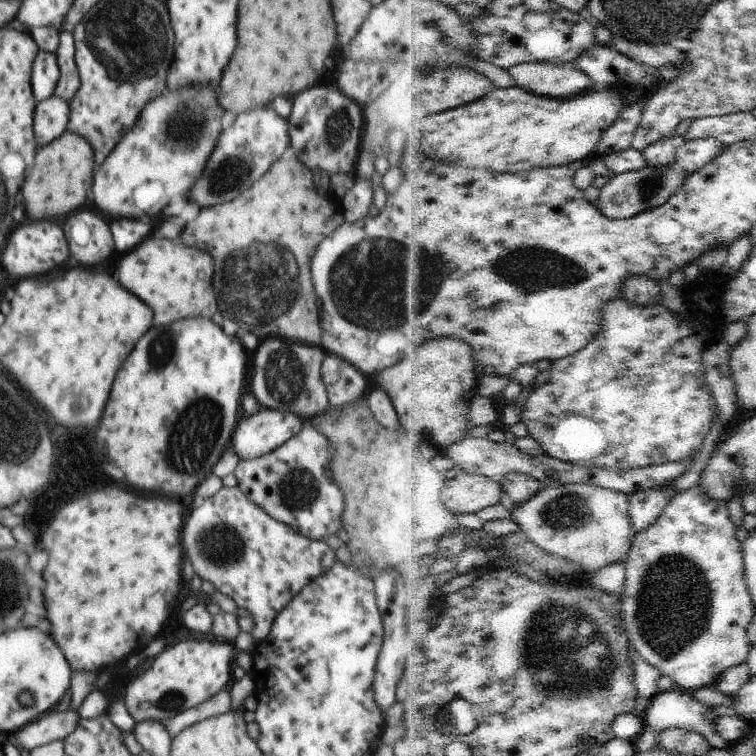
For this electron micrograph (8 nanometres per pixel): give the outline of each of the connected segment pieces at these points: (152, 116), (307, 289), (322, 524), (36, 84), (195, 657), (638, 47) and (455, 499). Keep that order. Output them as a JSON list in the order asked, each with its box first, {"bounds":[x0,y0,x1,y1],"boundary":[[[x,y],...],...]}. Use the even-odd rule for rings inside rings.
[{"bounds":[91,86,224,219],"boundary":[[[206,86],[206,88],[178,88],[178,90],[168,90],[154,98],[152,102],[142,108],[142,116],[122,136],[118,142],[118,148],[102,162],[102,166],[94,173],[94,182],[92,182],[92,200],[91,207],[102,210],[108,216],[114,216],[114,219],[134,218],[140,214],[148,214],[150,218],[156,218],[162,214],[162,210],[170,203],[172,198],[186,196],[198,176],[204,172],[206,160],[210,158],[214,144],[217,144],[219,138],[218,132],[222,130],[220,118],[224,110],[216,104],[216,92]]]},{"bounds":[182,156,345,347],"boundary":[[[292,156],[290,160],[281,159],[254,186],[250,186],[244,194],[240,194],[240,198],[236,198],[234,202],[226,202],[222,206],[202,207],[198,217],[184,226],[182,242],[190,246],[206,248],[206,252],[214,256],[214,294],[218,298],[218,310],[226,318],[239,322],[241,329],[253,333],[258,340],[280,337],[297,343],[321,347],[323,331],[319,322],[317,299],[312,290],[310,274],[308,274],[310,254],[314,254],[316,244],[324,236],[328,236],[345,220],[342,218],[342,212],[336,210],[340,208],[339,203],[336,200],[324,200],[322,196],[318,196],[316,186],[312,190],[312,184],[312,172],[303,163],[300,163],[296,156]],[[292,206],[296,206],[298,210],[292,212],[290,210]]]},{"bounds":[234,420,345,541],"boundary":[[[305,420],[303,430],[273,452],[255,459],[240,459],[234,472],[237,486],[270,517],[290,526],[303,536],[321,541],[325,536],[334,535],[343,528],[341,515],[345,509],[345,494],[332,482],[330,470],[326,468],[328,456],[330,456],[328,440],[316,429],[311,428],[309,420]]]},{"bounds":[32,51,59,102],"boundary":[[[40,51],[32,68],[32,92],[36,102],[43,102],[55,94],[59,80],[59,69],[55,54]]]},{"bounds":[122,638,234,722],"boundary":[[[204,638],[182,640],[174,646],[168,646],[162,654],[154,658],[154,662],[144,674],[139,674],[136,678],[131,676],[131,681],[125,685],[122,700],[125,702],[128,713],[136,722],[147,719],[164,722],[215,696],[222,688],[233,683],[230,664],[232,664],[234,648],[234,644],[230,641],[204,640]]]},{"bounds":[611,37,687,71],"boundary":[[[616,37],[611,48],[616,53],[627,55],[638,63],[655,68],[672,65],[680,71],[687,60],[685,52],[677,50],[674,46],[640,43],[625,37]]]},{"bounds":[442,470,506,516],"boundary":[[[458,470],[442,492],[444,504],[456,516],[480,514],[505,499],[506,489],[501,479],[464,470]]]}]

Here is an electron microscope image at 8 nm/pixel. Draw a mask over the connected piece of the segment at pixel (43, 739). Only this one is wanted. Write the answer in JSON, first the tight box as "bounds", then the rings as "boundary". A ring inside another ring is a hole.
{"bounds":[9,707,80,752],"boundary":[[[70,707],[64,712],[54,709],[9,736],[9,741],[18,750],[24,748],[30,752],[38,746],[66,739],[78,727],[80,719],[79,713]]]}

